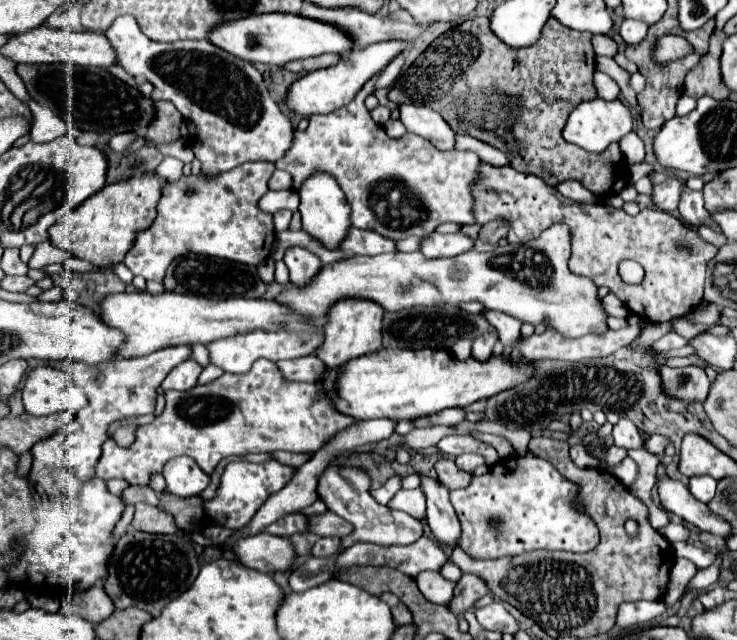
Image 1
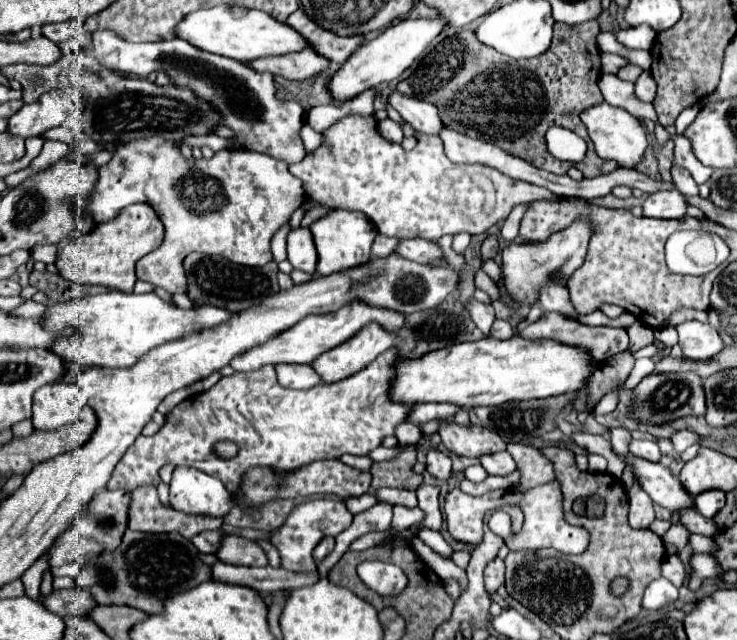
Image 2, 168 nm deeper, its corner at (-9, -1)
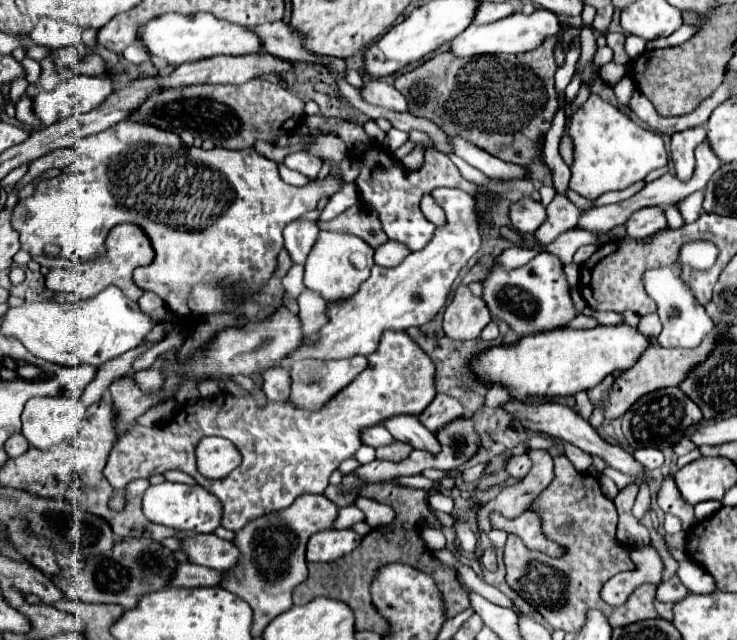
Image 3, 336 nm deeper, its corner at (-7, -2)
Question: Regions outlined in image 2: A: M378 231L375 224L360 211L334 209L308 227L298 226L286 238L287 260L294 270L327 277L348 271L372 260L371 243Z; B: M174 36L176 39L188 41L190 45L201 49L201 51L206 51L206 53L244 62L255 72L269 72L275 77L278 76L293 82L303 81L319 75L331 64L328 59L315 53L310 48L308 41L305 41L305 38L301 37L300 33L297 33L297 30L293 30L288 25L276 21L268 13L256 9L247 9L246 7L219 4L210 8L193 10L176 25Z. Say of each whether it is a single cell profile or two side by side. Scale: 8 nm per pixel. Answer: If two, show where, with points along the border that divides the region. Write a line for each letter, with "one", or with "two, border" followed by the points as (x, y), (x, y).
A: two, border (310, 228), (309, 231), (312, 235), (316, 251), (316, 273)
B: two, border (309, 48), (287, 52), (284, 55), (261, 56), (245, 63)

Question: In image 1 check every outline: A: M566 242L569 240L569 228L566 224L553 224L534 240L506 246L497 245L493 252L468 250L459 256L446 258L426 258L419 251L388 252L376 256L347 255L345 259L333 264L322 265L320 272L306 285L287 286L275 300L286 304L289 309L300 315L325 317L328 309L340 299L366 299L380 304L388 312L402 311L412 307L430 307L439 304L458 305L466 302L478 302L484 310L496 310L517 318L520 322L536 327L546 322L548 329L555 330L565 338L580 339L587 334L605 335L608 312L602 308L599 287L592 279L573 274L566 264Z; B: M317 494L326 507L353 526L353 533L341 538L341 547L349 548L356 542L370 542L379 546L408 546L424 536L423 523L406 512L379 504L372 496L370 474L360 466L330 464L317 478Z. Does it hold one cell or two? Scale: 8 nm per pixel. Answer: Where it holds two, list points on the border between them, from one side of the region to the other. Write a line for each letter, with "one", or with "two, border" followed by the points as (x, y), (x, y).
A: one
B: one

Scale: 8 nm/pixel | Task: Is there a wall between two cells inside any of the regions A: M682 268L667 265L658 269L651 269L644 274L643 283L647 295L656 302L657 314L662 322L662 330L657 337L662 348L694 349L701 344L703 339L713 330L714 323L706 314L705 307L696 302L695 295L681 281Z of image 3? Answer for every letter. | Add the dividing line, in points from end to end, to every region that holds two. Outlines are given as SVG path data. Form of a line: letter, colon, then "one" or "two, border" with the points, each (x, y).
A: one

